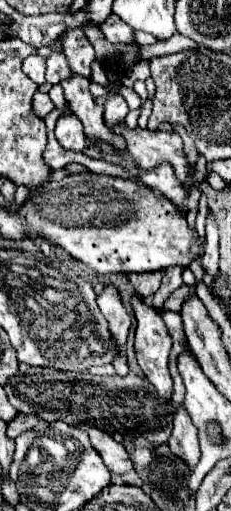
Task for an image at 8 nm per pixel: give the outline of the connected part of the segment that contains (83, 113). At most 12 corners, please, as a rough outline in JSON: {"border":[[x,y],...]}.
{"border":[[89,80],[61,82],[69,110],[87,138],[127,152],[123,136],[105,124],[103,106],[89,94]]}

